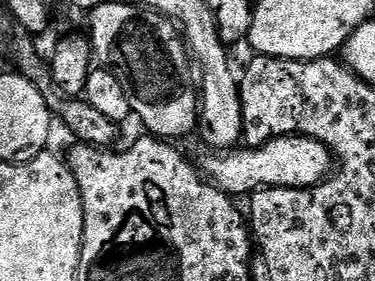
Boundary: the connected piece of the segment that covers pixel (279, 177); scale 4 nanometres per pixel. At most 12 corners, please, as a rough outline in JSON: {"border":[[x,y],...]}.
{"border":[[313,137],[212,155],[203,172],[233,198],[313,188],[334,155]]}

